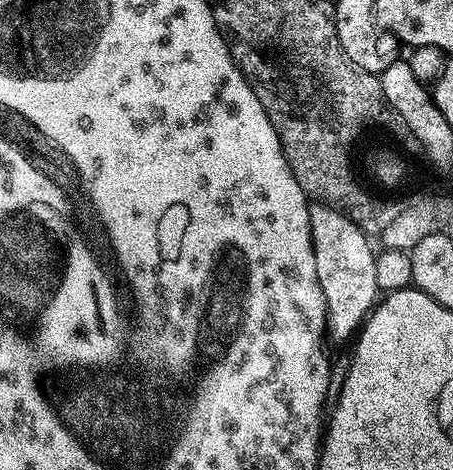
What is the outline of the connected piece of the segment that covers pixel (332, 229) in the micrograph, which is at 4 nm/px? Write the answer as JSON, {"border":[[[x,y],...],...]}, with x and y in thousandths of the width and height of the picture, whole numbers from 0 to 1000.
{"border":[[[698,432],[687,443],[687,513],[700,557],[700,600],[709,600],[709,626],[717,626],[717,715],[728,730],[733,723],[740,732],[757,732],[795,704],[839,628],[828,564],[832,536],[819,530],[821,513],[808,494],[799,494],[759,451],[724,443],[720,434]]]}

